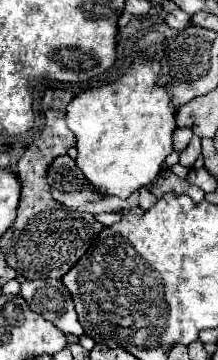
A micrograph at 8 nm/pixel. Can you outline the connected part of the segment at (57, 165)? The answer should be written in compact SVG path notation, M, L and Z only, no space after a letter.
M59 156L53 160L47 172L51 194L55 200L65 204L69 210L77 212L89 212L89 214L101 214L101 212L117 212L123 208L135 208L139 206L139 192L135 192L125 202L115 196L105 196L97 192L85 176L81 176L81 170L77 168L75 160L69 156Z

